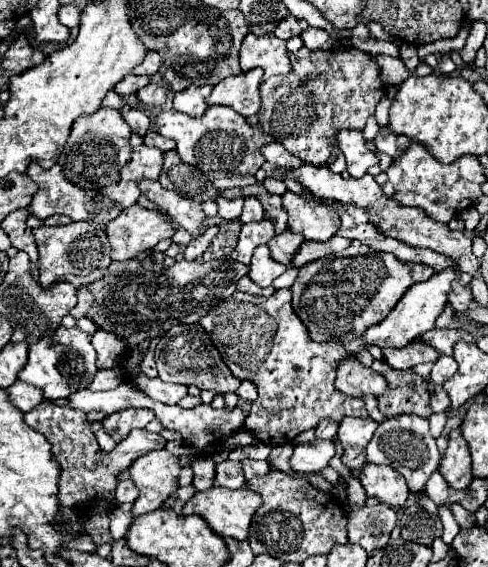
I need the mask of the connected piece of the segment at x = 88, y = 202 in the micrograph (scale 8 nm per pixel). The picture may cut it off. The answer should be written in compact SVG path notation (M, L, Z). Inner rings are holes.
M31 163L29 169L27 169L27 175L29 175L29 177L37 183L37 187L39 187L39 191L33 195L33 201L31 201L31 205L29 205L29 213L31 213L33 217L37 217L37 219L47 219L47 217L51 217L51 215L67 215L67 217L71 217L73 221L95 221L95 217L99 215L99 225L105 225L105 223L109 223L111 219L115 219L115 217L121 213L121 209L119 209L113 201L101 199L101 201L97 203L91 193L81 191L79 187L71 185L71 183L65 179L65 175L63 175L63 171L61 171L59 165L53 165L51 169L43 169L43 167L39 167L39 163Z

